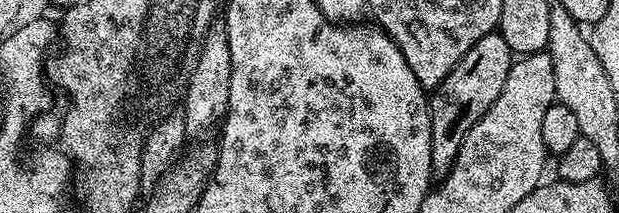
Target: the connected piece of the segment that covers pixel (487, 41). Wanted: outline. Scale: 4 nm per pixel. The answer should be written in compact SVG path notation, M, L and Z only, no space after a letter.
M500 32L488 33L475 43L475 47L471 47L471 51L467 51L467 55L463 55L463 59L459 59L459 63L443 79L443 83L432 90L429 112L433 114L431 159L434 174L448 173L459 155L459 147L467 131L471 131L471 127L475 127L487 107L491 107L491 103L499 99L499 91L503 91L507 71L514 60L514 54L510 53L507 43L503 43Z

